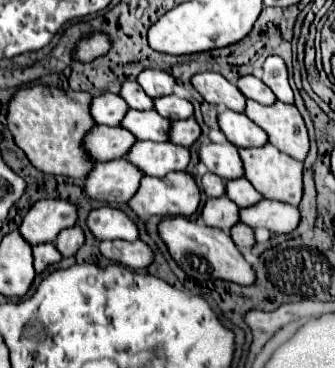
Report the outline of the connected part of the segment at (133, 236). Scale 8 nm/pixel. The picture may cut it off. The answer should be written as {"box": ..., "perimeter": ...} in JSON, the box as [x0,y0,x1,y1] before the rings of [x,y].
{"box":[88,207,140,241],"perimeter":[[[100,207],[90,211],[88,215],[88,227],[94,233],[94,237],[102,239],[124,239],[124,241],[136,241],[140,239],[138,225],[116,207]]]}

